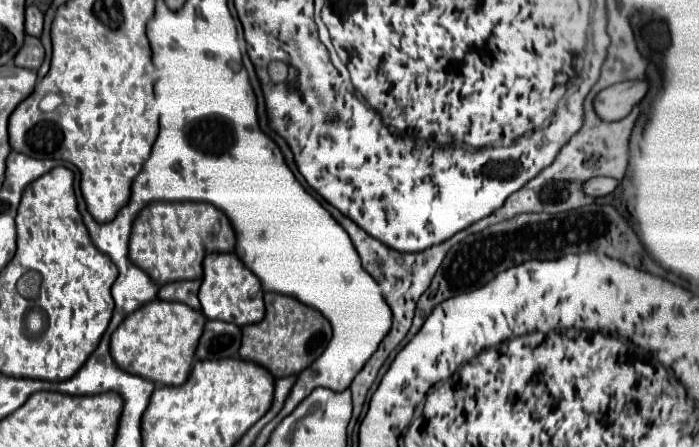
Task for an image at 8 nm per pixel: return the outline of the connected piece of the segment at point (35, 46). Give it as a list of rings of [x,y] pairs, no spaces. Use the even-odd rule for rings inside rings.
[[[26,36],[24,46],[20,48],[20,52],[14,58],[14,64],[28,68],[28,70],[38,70],[42,60],[44,60],[44,48],[42,48],[40,40],[34,36]]]

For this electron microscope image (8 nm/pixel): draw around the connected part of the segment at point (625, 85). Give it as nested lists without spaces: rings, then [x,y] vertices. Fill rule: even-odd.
[[[646,80],[642,82],[620,82],[598,92],[594,100],[596,114],[600,120],[622,120],[630,114],[632,106],[638,104],[648,90]]]

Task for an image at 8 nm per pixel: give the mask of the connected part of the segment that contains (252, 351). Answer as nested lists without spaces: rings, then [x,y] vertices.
[[[266,292],[264,304],[266,316],[256,324],[242,326],[242,344],[238,354],[242,360],[266,368],[274,378],[296,376],[324,352],[326,344],[332,338],[330,322],[318,310],[304,306],[298,300],[284,294]]]

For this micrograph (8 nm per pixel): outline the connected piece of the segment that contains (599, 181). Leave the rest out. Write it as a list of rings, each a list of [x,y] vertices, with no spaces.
[[[592,178],[582,184],[582,192],[592,198],[598,198],[598,196],[610,194],[616,186],[618,186],[618,180],[614,180],[614,178]]]

